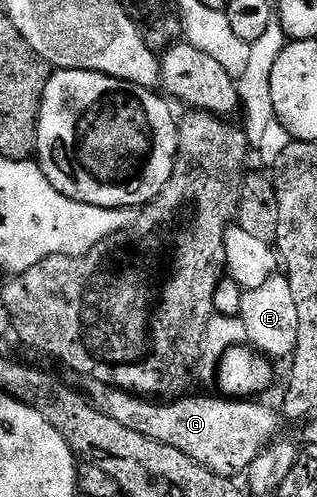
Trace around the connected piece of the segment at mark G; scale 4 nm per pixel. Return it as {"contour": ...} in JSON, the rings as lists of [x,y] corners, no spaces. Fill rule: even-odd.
{"contour":[[[101,381],[87,382],[86,396],[102,415],[122,423],[146,439],[166,443],[166,447],[178,447],[182,455],[190,455],[194,463],[202,463],[210,471],[233,479],[247,474],[250,463],[258,459],[269,445],[277,440],[282,417],[268,405],[259,405],[256,399],[225,399],[216,397],[192,397],[185,395],[179,399],[168,399],[161,403],[156,399],[145,399],[128,393],[125,389],[115,389]]]}

